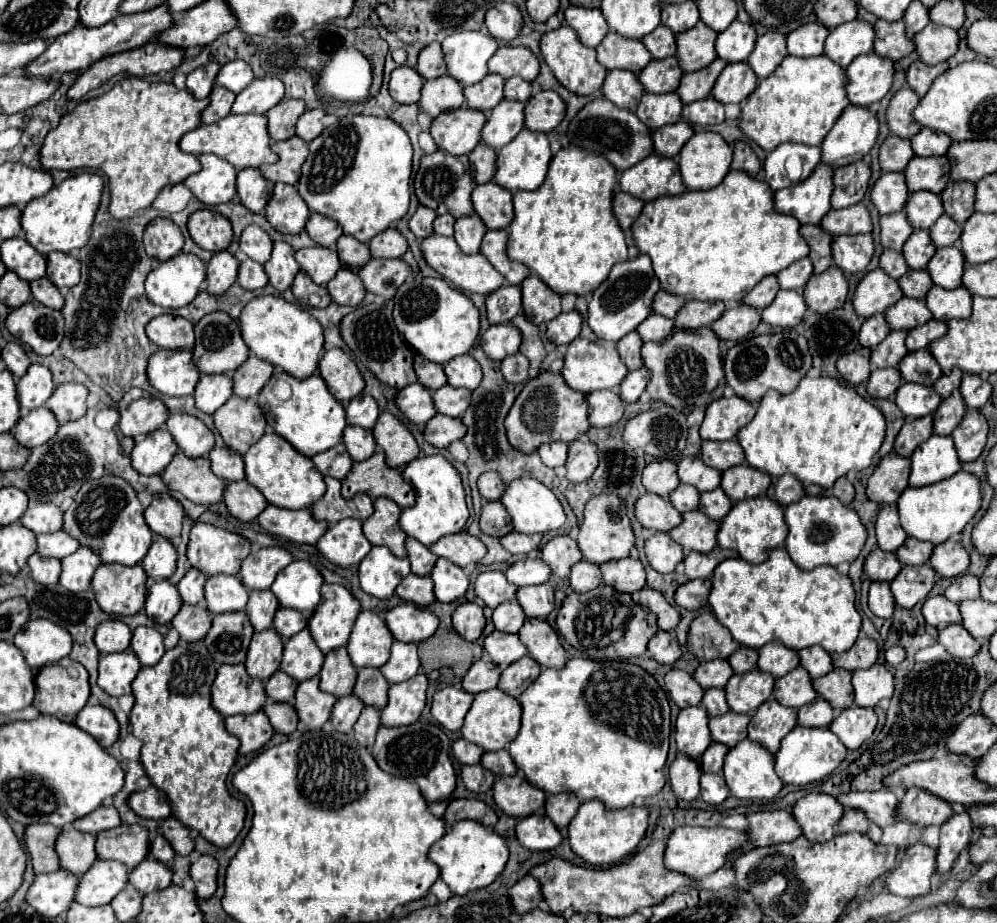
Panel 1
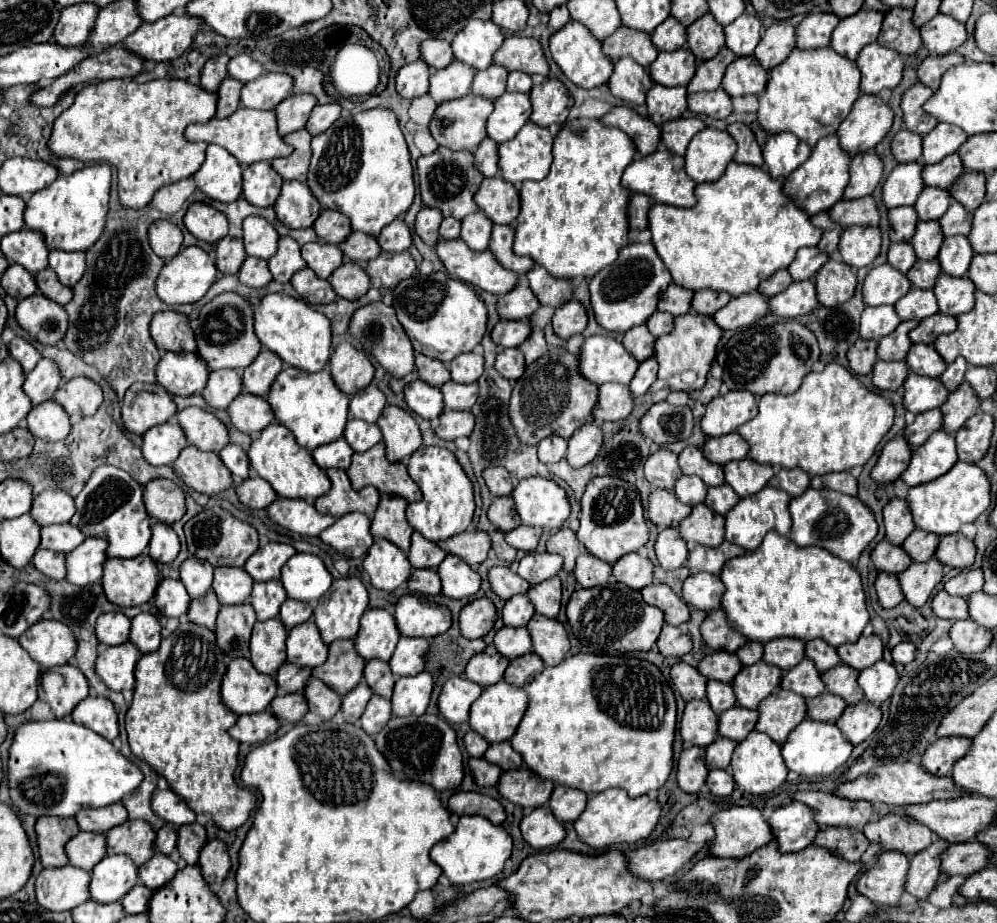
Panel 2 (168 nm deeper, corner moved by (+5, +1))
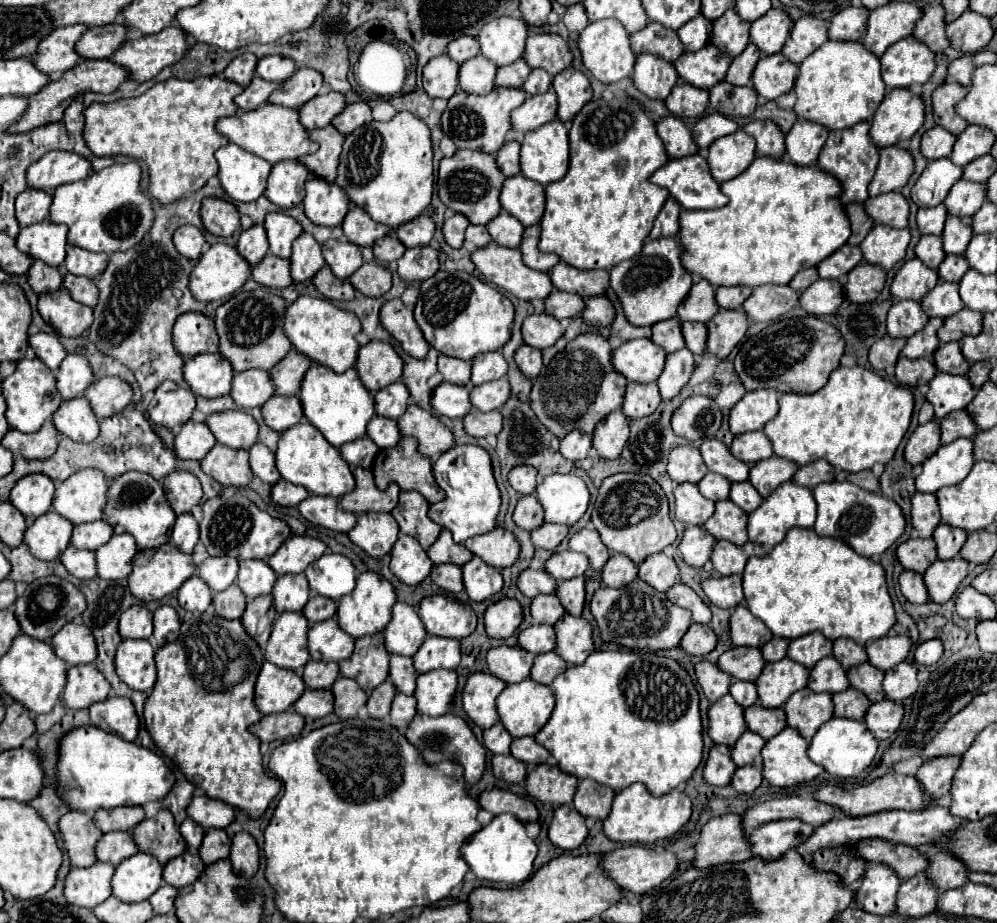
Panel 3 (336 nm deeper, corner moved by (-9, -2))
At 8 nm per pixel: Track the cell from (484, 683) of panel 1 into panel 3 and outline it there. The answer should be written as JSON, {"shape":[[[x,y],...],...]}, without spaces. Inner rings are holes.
{"shape":[[[498,646],[498,648],[490,648],[488,650],[488,668],[494,676],[498,676],[500,680],[504,680],[506,684],[512,682],[522,682],[524,678],[530,676],[530,668],[534,664],[534,654],[526,652],[524,648],[518,646]]]}

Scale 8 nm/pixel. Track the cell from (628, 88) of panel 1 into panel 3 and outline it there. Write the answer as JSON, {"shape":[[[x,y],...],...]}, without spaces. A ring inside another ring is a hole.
{"shape":[[[640,54],[634,66],[634,84],[640,92],[650,98],[664,100],[674,84],[678,82],[678,72],[672,62],[658,58],[654,54]]]}

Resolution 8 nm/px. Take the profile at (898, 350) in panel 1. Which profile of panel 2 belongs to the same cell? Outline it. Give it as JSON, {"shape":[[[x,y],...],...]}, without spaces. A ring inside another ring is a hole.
{"shape":[[[902,321],[894,333],[886,335],[884,339],[880,339],[878,343],[878,359],[882,361],[902,361],[910,349],[910,339],[908,339],[908,331],[914,329],[918,325],[918,321]]]}

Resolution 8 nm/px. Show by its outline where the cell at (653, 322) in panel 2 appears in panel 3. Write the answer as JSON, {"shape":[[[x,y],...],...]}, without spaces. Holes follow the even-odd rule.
{"shape":[[[682,322],[682,334],[686,340],[686,348],[694,352],[694,356],[702,356],[706,352],[706,338],[708,338],[708,326],[700,322]]]}

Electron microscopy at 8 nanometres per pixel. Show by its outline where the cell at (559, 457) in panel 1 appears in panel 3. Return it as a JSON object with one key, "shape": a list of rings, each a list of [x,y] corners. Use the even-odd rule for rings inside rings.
{"shape":[[[568,432],[568,436],[564,436],[560,442],[562,456],[572,462],[584,460],[588,456],[590,448],[592,448],[592,436],[584,434],[584,432]]]}

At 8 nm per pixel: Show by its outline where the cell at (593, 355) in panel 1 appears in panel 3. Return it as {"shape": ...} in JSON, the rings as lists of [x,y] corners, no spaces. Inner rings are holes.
{"shape":[[[650,338],[628,340],[614,350],[614,368],[632,382],[654,382],[664,370],[666,352]]]}

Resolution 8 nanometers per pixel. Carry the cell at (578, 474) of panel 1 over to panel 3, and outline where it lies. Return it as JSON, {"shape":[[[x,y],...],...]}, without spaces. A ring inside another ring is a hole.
{"shape":[[[616,410],[608,414],[604,420],[600,420],[600,424],[594,430],[592,444],[602,458],[614,460],[616,456],[620,456],[628,436],[630,436],[630,422],[622,410]]]}

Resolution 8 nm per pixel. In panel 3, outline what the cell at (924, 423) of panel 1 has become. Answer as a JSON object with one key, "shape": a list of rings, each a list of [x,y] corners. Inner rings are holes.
{"shape":[[[956,410],[950,412],[944,420],[940,420],[942,424],[942,444],[948,444],[956,438],[972,438],[978,432],[978,426],[974,424],[972,416],[966,410]]]}

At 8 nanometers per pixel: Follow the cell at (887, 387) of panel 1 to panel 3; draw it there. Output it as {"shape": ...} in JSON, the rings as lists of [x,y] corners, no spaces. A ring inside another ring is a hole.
{"shape":[[[900,358],[896,364],[896,378],[904,386],[918,386],[918,384],[928,384],[932,376],[936,374],[936,364],[928,358],[918,358],[918,360],[908,360]]]}

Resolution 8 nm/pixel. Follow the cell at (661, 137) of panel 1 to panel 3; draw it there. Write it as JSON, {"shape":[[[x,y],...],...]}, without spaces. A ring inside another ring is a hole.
{"shape":[[[712,112],[712,114],[706,114],[698,120],[692,134],[694,134],[694,140],[700,146],[700,150],[706,150],[716,138],[734,134],[736,130],[738,130],[738,124],[732,118],[718,114],[718,112]]]}

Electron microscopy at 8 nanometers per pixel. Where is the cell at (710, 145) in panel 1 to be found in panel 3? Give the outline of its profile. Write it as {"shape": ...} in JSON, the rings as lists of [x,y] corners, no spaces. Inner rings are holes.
{"shape":[[[744,130],[718,138],[710,146],[708,164],[716,182],[728,182],[742,174],[756,158],[756,142]]]}

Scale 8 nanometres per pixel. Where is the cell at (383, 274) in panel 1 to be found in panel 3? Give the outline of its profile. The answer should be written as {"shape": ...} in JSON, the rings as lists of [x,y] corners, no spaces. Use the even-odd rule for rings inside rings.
{"shape":[[[430,244],[408,248],[404,256],[398,260],[400,278],[412,282],[412,280],[426,280],[434,276],[440,270],[438,256],[440,256],[438,248],[432,248]]]}

